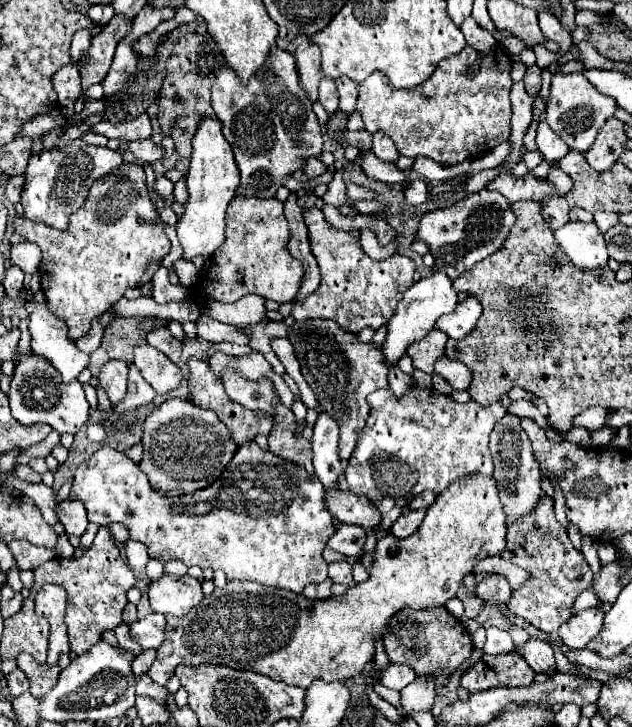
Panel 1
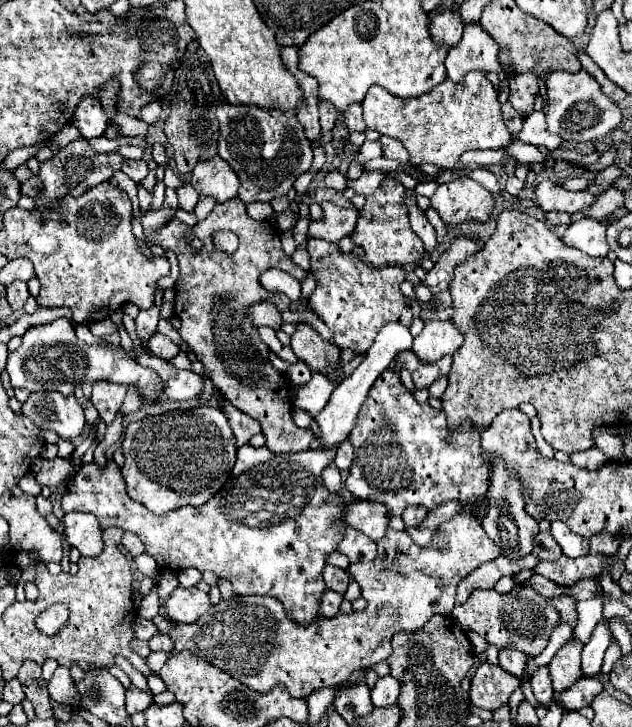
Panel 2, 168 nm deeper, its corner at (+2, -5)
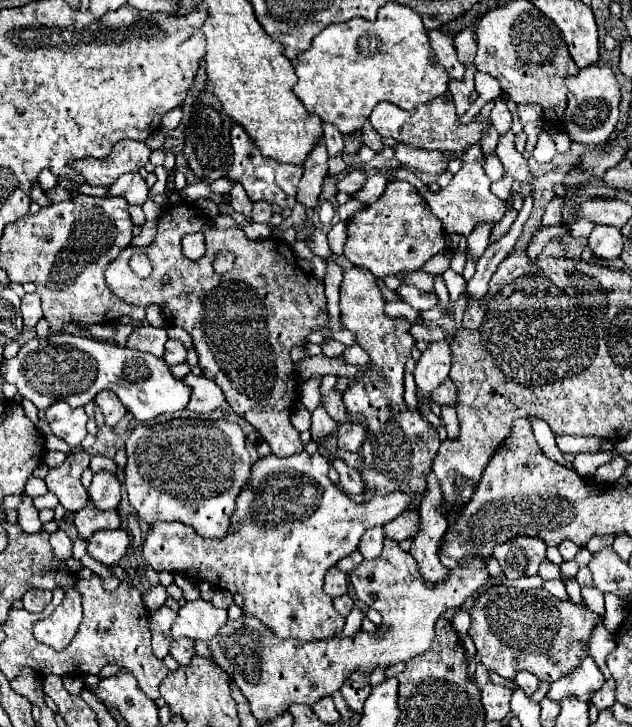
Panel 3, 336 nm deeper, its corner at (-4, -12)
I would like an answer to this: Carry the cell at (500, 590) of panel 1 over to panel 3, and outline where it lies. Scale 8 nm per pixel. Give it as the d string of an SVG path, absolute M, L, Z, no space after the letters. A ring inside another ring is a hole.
M491 586L479 594L469 614L469 636L477 648L479 662L507 680L513 680L521 670L535 674L541 682L555 682L571 674L587 658L585 646L601 622L589 608L559 600L543 588L519 590L513 586Z

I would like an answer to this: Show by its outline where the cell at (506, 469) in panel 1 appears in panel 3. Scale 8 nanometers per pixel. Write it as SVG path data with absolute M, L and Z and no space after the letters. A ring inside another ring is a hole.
M517 538L497 546L493 550L493 556L497 558L503 574L509 580L515 580L521 576L535 576L539 564L545 560L545 550L547 548L543 540Z

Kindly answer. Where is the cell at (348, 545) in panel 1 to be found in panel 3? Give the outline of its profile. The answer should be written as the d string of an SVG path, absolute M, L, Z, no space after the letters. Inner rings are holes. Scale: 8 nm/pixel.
M373 526L361 536L357 550L363 554L365 560L371 560L379 556L381 548L383 548L383 526Z

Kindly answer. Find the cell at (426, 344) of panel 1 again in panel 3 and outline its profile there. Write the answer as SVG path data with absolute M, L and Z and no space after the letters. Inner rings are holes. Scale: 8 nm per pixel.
M449 378L441 384L441 388L437 388L437 392L433 392L433 402L439 406L457 406L457 388Z

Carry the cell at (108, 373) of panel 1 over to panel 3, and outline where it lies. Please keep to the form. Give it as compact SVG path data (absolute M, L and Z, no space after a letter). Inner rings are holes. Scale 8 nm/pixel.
M101 390L97 396L95 396L95 402L97 402L97 406L101 408L101 412L103 412L103 416L105 416L105 424L111 428L111 426L115 426L125 414L127 414L127 410L125 410L125 406L117 400L117 396L113 396L113 392L109 392L109 390Z

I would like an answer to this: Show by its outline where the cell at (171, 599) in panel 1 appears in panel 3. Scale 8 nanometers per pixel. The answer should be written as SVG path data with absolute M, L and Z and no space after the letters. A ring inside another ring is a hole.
M201 598L187 602L173 624L171 636L177 638L193 638L193 640L205 640L209 642L219 628L223 628L227 622L227 610L215 608L211 602L205 602Z

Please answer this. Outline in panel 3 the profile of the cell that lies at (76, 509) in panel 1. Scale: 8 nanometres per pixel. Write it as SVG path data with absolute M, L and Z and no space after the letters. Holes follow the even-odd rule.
M97 530L89 540L89 554L105 566L115 566L129 550L129 534L125 530Z

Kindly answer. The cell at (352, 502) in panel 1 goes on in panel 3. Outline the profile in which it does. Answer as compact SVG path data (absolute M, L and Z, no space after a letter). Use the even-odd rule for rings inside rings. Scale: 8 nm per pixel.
M413 510L413 512L403 512L401 516L397 516L397 520L391 520L383 528L385 528L387 538L401 542L407 538L415 538L415 534L419 532L419 524L421 524L421 518Z

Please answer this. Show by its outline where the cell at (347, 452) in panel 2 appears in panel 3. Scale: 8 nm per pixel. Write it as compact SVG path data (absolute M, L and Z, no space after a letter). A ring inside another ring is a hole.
M341 458L333 460L333 468L335 468L335 470L339 472L339 476L341 476L339 486L343 488L345 494L353 496L353 494L363 494L363 492L365 492L365 480L361 478L361 472L359 472L359 470L347 466Z

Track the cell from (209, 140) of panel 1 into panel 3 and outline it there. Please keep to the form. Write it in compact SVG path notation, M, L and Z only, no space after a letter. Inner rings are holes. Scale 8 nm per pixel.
M235 182L233 190L231 190L231 206L235 212L243 214L243 216L251 216L251 210L253 210L253 202L249 200L249 196L245 194L245 190L241 188L241 184Z

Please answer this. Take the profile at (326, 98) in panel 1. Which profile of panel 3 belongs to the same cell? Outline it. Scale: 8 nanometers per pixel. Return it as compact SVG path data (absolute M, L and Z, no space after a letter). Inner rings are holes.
M323 124L323 130L325 130L323 138L325 138L327 154L329 154L329 158L333 158L343 150L343 134L333 124Z

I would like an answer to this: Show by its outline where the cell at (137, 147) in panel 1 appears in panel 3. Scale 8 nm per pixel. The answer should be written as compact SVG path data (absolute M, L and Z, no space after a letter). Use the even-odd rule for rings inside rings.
M123 174L111 186L107 196L121 196L127 204L143 204L147 200L147 184L139 174Z

